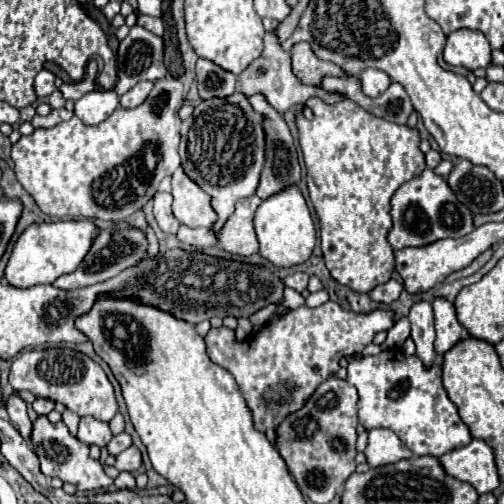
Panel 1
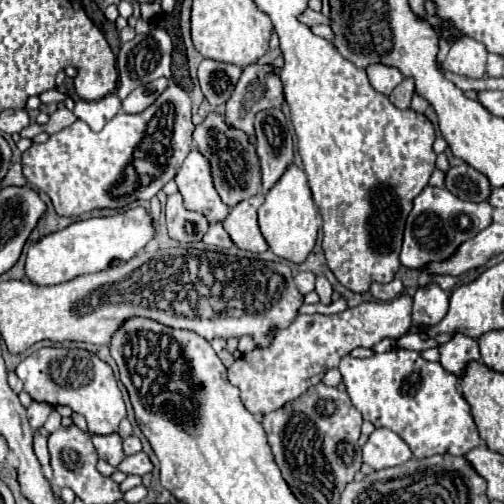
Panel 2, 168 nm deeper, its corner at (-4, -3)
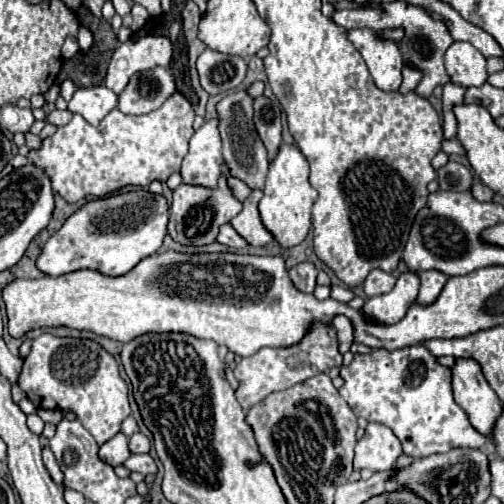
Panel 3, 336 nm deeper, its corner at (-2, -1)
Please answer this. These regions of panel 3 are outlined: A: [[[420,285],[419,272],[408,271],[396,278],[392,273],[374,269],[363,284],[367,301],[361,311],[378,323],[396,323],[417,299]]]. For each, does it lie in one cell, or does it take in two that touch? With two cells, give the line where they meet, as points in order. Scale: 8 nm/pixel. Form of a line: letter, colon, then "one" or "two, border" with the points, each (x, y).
A: two, border (397, 278), (390, 290), (367, 298)

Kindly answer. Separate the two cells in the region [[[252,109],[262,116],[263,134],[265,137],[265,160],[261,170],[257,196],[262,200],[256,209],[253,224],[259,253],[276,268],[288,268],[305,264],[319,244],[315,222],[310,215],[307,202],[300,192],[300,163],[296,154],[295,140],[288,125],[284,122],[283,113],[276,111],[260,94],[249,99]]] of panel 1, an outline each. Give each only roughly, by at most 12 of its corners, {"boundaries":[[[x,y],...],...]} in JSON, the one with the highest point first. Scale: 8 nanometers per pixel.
{"boundaries":[[[260,94],[249,99],[262,116],[265,160],[261,200],[301,181],[295,140],[283,113]],[[298,185],[262,200],[253,224],[272,268],[319,244]]]}

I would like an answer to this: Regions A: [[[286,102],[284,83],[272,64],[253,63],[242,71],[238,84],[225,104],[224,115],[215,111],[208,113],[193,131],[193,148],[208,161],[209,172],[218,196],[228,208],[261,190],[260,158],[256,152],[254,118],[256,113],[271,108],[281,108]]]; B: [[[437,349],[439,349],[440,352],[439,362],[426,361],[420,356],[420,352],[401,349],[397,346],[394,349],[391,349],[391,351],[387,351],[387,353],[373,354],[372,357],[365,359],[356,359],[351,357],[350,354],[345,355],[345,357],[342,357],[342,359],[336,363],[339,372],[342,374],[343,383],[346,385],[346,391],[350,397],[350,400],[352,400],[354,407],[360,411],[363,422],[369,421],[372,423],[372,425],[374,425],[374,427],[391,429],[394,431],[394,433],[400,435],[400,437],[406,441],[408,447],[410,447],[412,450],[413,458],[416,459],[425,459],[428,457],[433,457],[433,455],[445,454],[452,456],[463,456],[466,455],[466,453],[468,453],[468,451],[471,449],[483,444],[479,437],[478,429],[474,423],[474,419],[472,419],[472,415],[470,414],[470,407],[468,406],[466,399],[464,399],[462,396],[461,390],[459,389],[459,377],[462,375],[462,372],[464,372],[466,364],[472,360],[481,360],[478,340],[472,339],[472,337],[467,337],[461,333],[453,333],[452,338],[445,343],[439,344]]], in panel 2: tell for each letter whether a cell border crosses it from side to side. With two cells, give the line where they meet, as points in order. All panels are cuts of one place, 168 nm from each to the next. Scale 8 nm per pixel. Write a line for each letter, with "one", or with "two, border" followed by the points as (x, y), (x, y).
A: two, border (224, 114), (225, 120), (229, 124), (241, 128), (252, 139)
B: two, border (438, 362), (448, 370), (458, 378)

